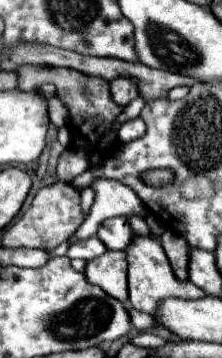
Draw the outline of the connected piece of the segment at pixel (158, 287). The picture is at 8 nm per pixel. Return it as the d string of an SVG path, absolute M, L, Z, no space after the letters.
M136 235L136 241L132 241L132 245L128 245L128 291L130 291L130 305L138 311L144 313L154 313L158 303L164 301L166 297L184 297L184 299L200 299L204 297L204 291L196 285L192 285L190 281L180 283L174 273L172 267L168 263L168 257L160 245L158 239L154 237L140 237Z

